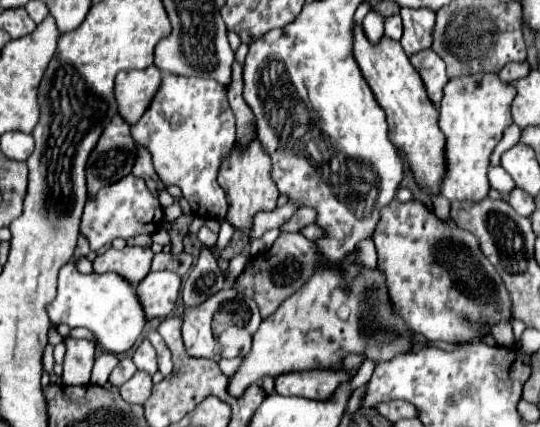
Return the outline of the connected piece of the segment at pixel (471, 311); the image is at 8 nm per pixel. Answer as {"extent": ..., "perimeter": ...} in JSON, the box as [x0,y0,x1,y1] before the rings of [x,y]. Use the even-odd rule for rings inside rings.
{"extent":[372,201,510,341],"perimeter":[[[392,201],[380,211],[380,221],[376,225],[376,231],[372,235],[378,251],[378,269],[384,273],[388,299],[402,317],[402,321],[408,325],[410,331],[424,335],[430,341],[466,341],[466,337],[474,337],[474,325],[476,323],[488,323],[490,327],[502,319],[510,319],[510,295],[506,293],[502,279],[498,277],[498,271],[490,261],[486,261],[484,253],[478,249],[478,241],[470,237],[470,233],[458,229],[458,225],[440,221],[428,207],[420,201]],[[466,315],[470,323],[464,323],[460,317]]]}

